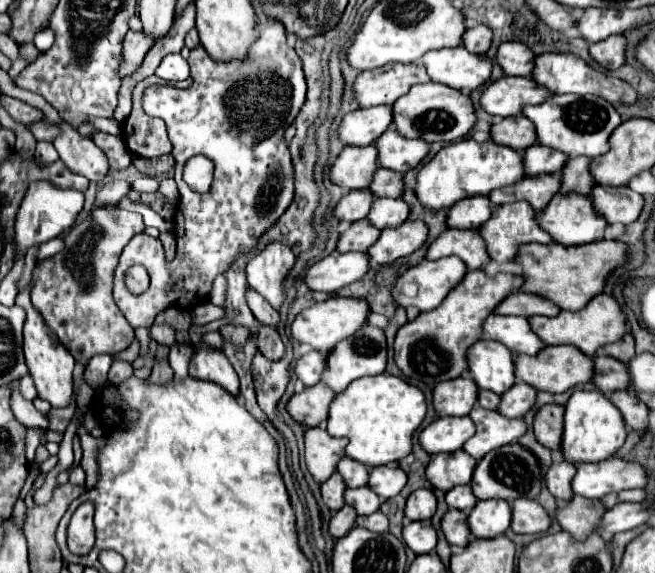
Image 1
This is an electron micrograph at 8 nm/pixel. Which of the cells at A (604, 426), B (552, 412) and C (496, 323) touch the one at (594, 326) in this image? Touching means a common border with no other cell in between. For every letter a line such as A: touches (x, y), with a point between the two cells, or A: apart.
A: apart
B: apart
C: touches (535, 332)

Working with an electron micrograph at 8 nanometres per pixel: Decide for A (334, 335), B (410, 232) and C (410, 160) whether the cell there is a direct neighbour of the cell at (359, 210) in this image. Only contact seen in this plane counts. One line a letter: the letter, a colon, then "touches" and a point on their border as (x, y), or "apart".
A: apart
B: apart
C: apart

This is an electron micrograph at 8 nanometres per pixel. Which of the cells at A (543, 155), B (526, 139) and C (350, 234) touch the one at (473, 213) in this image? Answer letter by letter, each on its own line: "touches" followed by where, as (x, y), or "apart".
A: apart
B: apart
C: apart

